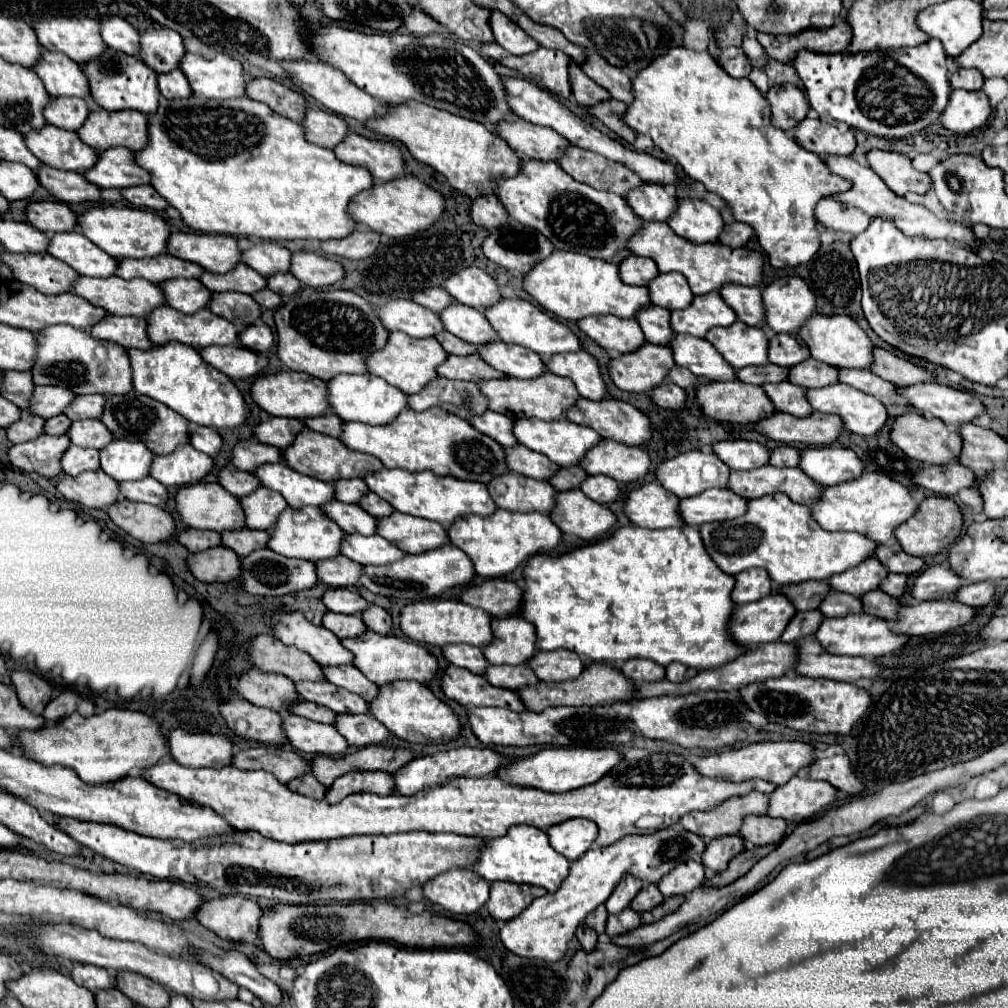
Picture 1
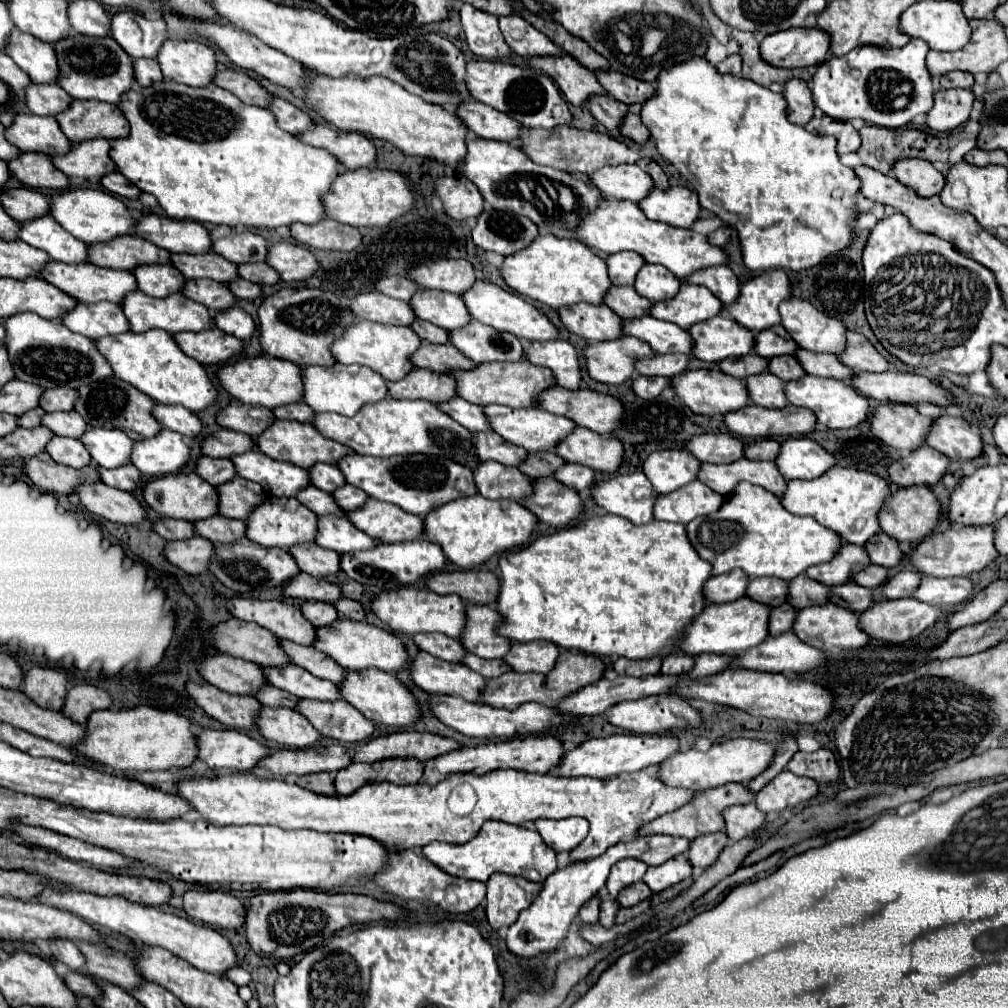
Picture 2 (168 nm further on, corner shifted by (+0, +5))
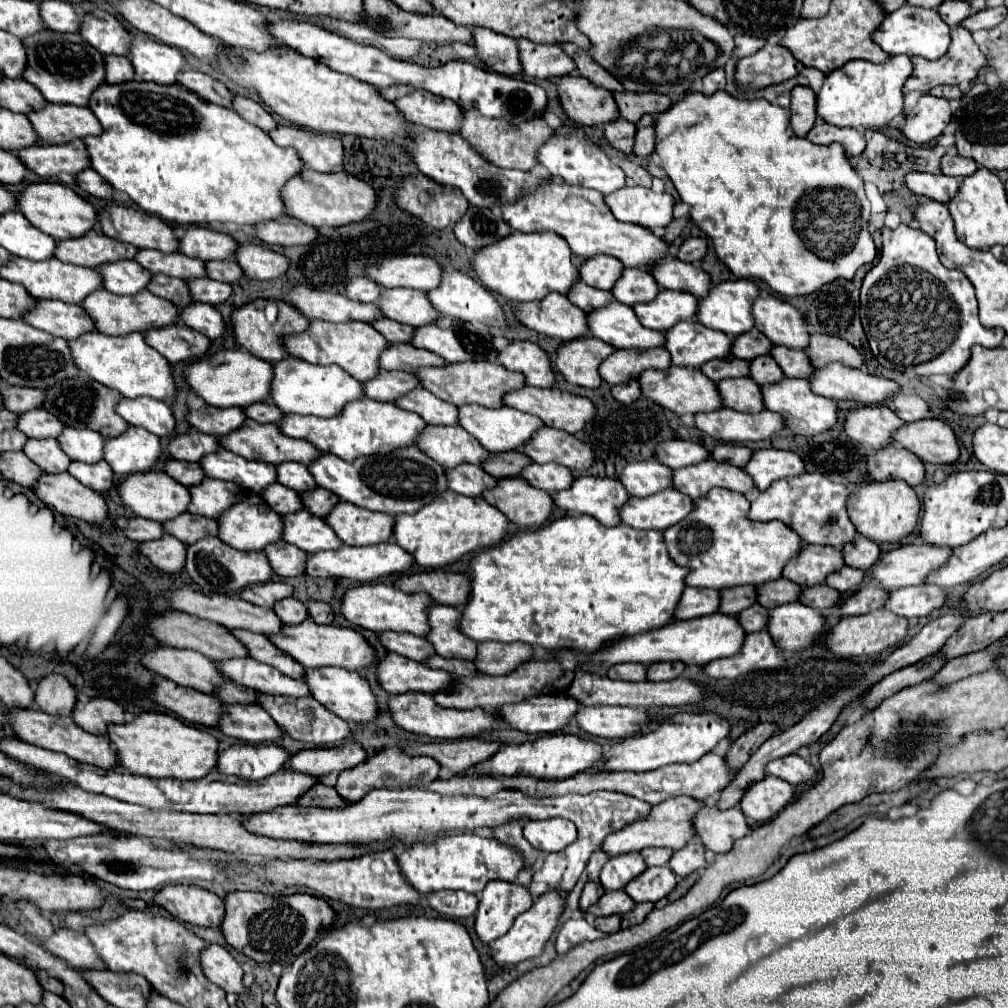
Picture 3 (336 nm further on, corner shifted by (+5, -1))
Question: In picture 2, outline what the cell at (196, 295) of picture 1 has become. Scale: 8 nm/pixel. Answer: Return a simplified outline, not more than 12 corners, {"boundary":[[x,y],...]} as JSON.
{"boundary":[[137,266],[137,290],[155,298],[181,292],[173,266]]}

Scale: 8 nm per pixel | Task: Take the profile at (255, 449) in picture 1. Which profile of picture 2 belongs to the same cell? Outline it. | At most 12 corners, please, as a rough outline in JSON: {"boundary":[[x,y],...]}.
{"boundary":[[225,428],[207,436],[201,452],[231,458],[255,448],[251,436]]}

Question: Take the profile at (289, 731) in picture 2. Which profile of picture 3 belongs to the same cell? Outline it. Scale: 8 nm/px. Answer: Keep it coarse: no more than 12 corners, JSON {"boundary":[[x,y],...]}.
{"boundary":[[226,704],[218,728],[254,744],[286,732],[258,704]]}

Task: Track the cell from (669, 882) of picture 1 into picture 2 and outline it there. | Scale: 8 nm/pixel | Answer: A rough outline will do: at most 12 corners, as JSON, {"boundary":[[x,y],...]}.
{"boundary":[[685,856],[649,868],[643,882],[657,894],[689,878]]}

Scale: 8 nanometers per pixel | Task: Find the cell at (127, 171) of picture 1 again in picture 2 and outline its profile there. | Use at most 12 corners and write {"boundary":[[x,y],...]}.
{"boundary":[[109,140],[77,142],[67,154],[51,156],[63,174],[101,178],[117,170]]}

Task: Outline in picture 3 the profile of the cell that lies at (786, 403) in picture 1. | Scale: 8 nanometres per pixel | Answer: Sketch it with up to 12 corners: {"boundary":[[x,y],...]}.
{"boundary":[[752,378],[720,380],[726,408],[762,412],[762,388]]}

